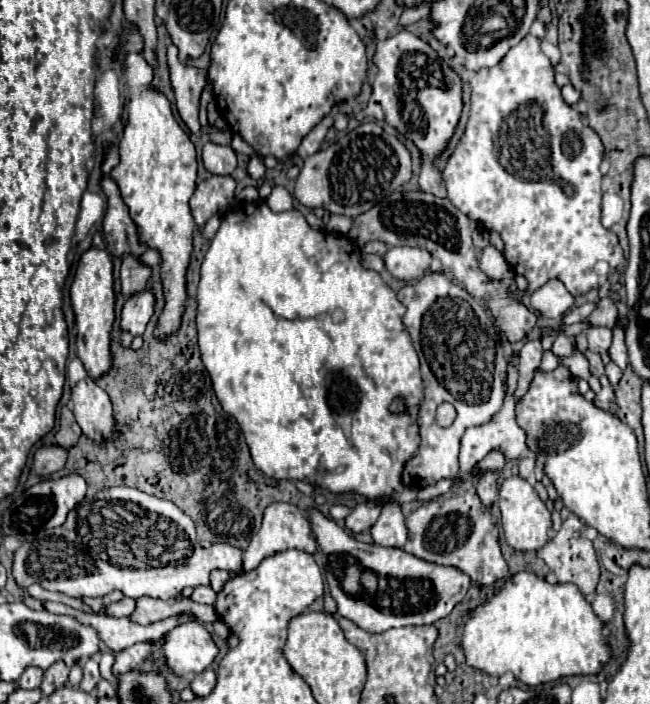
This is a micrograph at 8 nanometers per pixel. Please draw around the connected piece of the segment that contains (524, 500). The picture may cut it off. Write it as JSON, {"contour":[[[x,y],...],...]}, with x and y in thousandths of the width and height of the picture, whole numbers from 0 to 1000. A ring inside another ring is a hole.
{"contour":[[[782,676],[766,693],[766,719],[772,727],[772,753],[778,770],[791,781],[825,784],[843,770],[843,753],[849,747],[840,716],[828,707],[825,696],[803,676]]]}

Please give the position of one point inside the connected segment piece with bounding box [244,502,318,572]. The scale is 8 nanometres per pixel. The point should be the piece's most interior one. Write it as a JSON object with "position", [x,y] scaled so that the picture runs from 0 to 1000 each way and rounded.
{"position":[437,747]}

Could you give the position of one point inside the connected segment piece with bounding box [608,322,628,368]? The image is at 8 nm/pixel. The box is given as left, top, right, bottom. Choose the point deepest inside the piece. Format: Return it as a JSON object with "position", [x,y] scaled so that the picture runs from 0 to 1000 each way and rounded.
{"position":[951,499]}

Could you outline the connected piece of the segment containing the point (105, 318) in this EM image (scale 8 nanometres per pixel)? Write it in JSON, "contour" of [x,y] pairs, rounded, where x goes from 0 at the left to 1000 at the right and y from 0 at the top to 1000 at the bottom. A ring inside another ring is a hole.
{"contour":[[[138,352],[123,364],[114,401],[108,406],[108,432],[117,449],[117,503],[142,537],[169,526],[169,472],[175,460],[175,392],[172,366],[163,355]]]}

